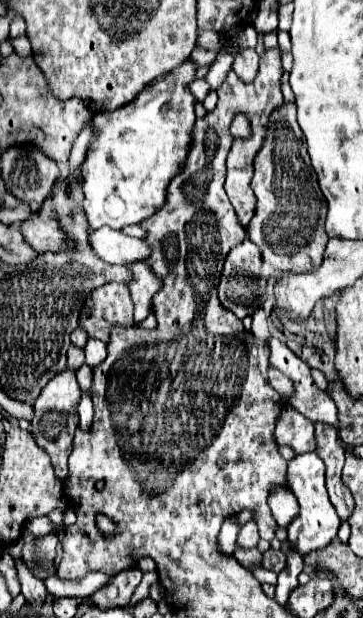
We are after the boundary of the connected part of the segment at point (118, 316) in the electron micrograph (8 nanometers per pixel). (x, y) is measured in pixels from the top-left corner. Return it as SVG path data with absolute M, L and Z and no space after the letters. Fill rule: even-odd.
M108 283L88 297L84 307L84 317L80 327L88 331L90 337L108 343L108 331L112 323L132 325L132 299L124 283Z

